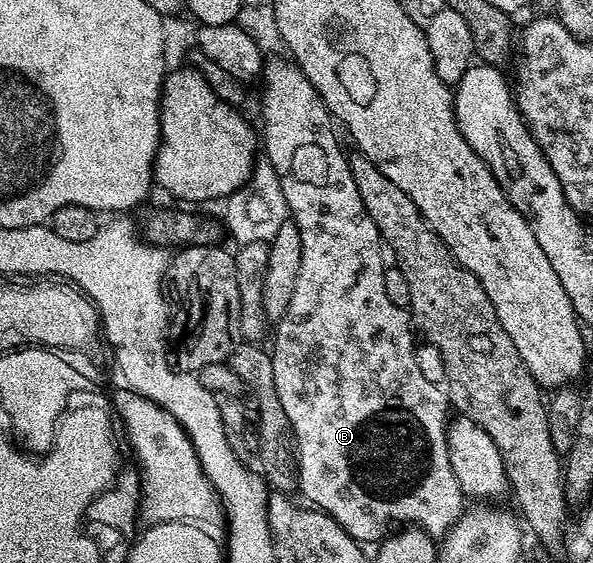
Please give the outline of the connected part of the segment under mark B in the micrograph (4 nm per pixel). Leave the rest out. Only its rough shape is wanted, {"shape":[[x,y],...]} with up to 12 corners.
{"shape":[[269,60],[302,235],[270,344],[303,500],[354,540],[466,508],[447,392],[322,95]]}

